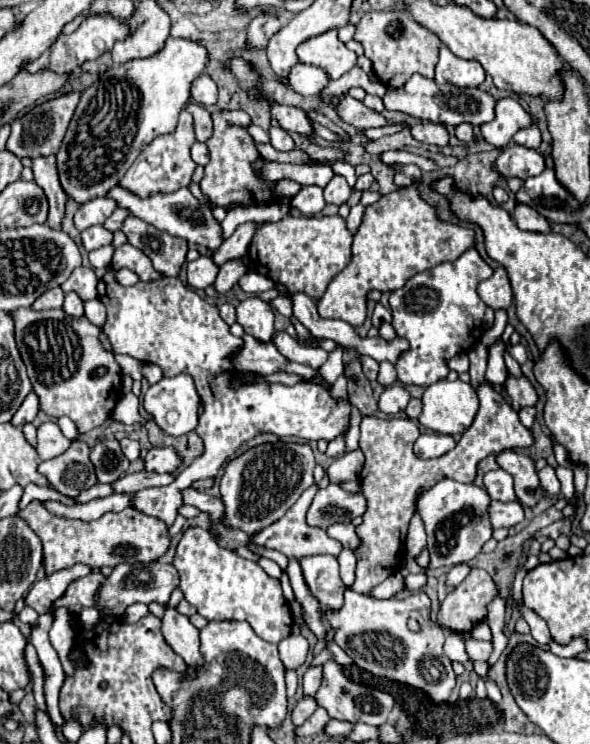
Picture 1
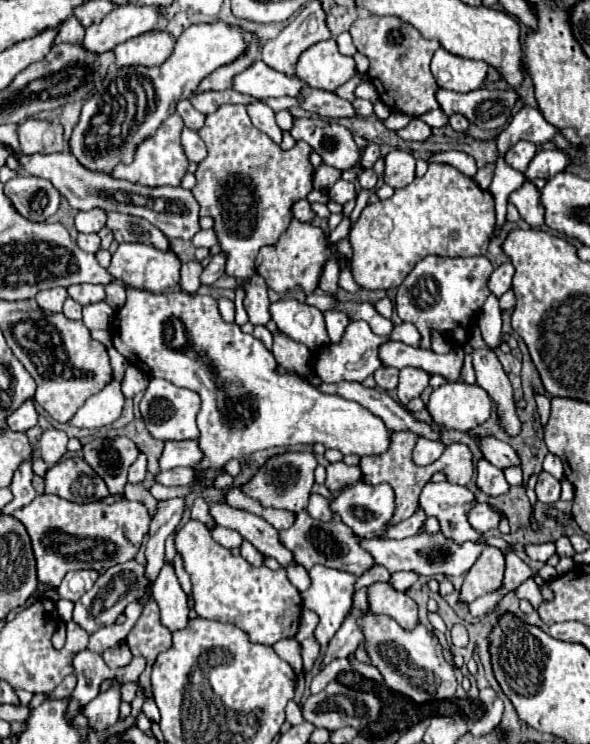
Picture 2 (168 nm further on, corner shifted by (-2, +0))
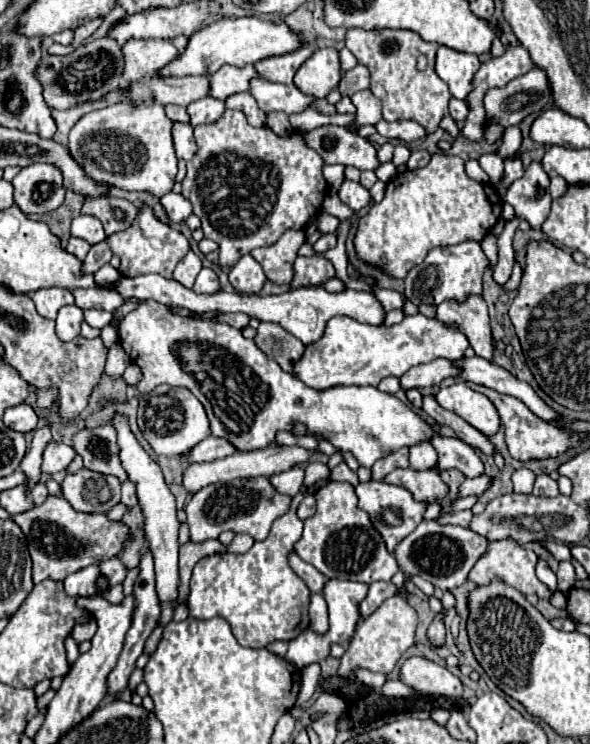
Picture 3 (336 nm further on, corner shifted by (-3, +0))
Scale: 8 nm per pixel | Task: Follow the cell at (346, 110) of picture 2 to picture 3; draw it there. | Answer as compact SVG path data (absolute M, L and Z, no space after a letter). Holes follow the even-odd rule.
M252 78L248 92L254 96L258 106L266 114L274 112L274 110L282 110L286 114L302 112L314 102L314 98L310 98L308 94L302 94L294 84L290 84L290 86L272 84L262 78Z

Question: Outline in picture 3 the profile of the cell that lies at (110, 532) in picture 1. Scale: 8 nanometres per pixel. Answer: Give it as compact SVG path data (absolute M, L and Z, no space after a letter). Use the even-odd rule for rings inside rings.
M50 496L42 506L34 506L28 512L16 514L12 520L22 528L28 540L28 552L34 564L34 584L46 578L64 580L66 576L90 564L100 564L116 556L128 538L128 528L120 522L110 522L106 514L78 514L62 496Z

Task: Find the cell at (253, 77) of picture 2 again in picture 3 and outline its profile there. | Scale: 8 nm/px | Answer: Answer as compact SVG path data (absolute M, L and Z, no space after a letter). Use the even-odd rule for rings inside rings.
M222 66L218 72L208 74L208 84L210 84L208 96L224 100L230 94L246 92L246 82L250 82L250 78L254 78L254 76L258 76L258 74L254 74L252 66L244 66L244 68Z

